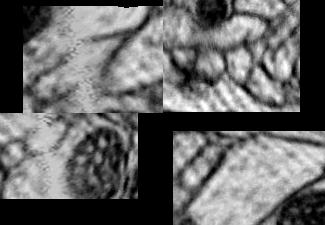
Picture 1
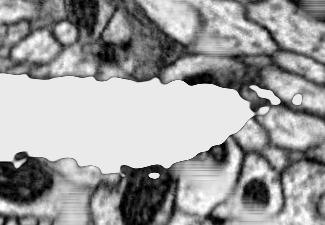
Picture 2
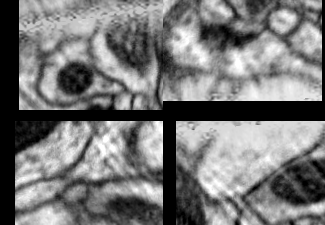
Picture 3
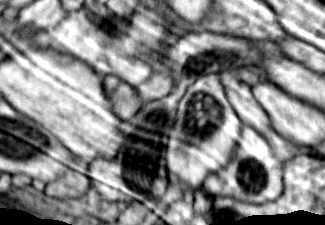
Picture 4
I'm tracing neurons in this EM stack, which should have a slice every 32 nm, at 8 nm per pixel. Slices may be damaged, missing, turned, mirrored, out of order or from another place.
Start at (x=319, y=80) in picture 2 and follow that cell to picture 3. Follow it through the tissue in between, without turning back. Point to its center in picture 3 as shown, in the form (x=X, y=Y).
(x=35, y=193)

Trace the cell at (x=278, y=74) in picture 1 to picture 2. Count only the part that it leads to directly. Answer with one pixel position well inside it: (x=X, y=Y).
(x=20, y=30)

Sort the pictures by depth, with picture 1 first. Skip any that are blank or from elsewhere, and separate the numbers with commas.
1, 3, 4, 2

